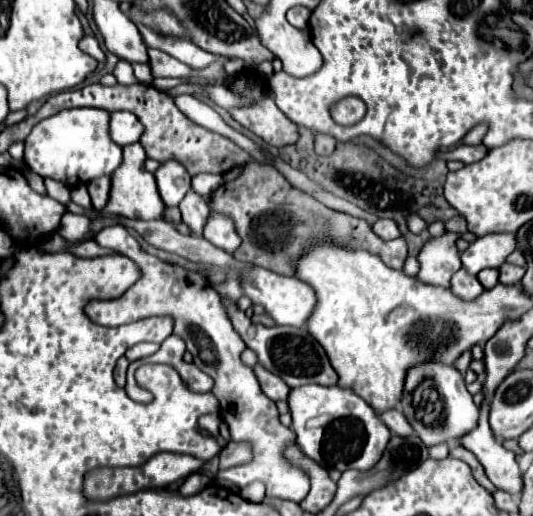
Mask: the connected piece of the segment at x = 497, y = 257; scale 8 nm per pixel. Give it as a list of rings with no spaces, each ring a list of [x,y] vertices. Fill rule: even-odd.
[[[485,234],[461,252],[463,268],[477,276],[485,268],[499,268],[515,250],[515,234]]]

